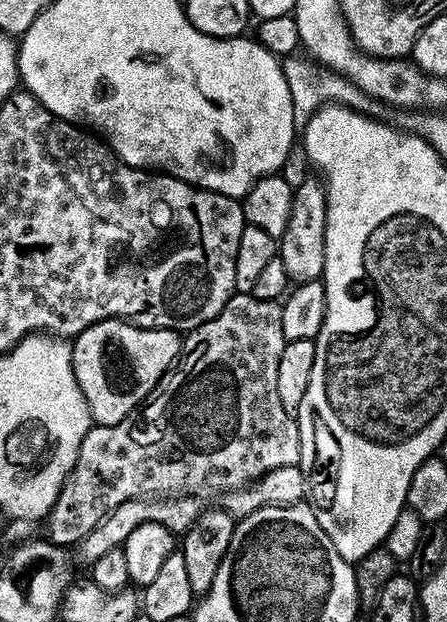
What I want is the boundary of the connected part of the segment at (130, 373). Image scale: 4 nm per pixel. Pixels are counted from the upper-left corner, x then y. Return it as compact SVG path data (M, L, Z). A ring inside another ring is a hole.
M122 318L90 325L71 344L74 377L97 427L118 425L141 406L169 374L182 350L177 332L165 327L141 327L139 322Z

